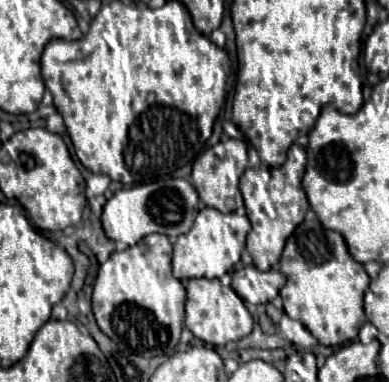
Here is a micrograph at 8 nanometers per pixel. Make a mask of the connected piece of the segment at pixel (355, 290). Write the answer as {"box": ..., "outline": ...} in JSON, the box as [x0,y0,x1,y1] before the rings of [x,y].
{"box":[280,218,370,346],"outline":[[[306,218],[286,242],[286,248],[280,258],[280,272],[286,276],[286,286],[280,290],[280,296],[284,300],[284,312],[290,318],[302,322],[320,344],[338,346],[358,336],[360,326],[366,322],[362,298],[364,298],[370,278],[364,266],[350,256],[348,246],[340,232],[324,228],[316,218]]]}

